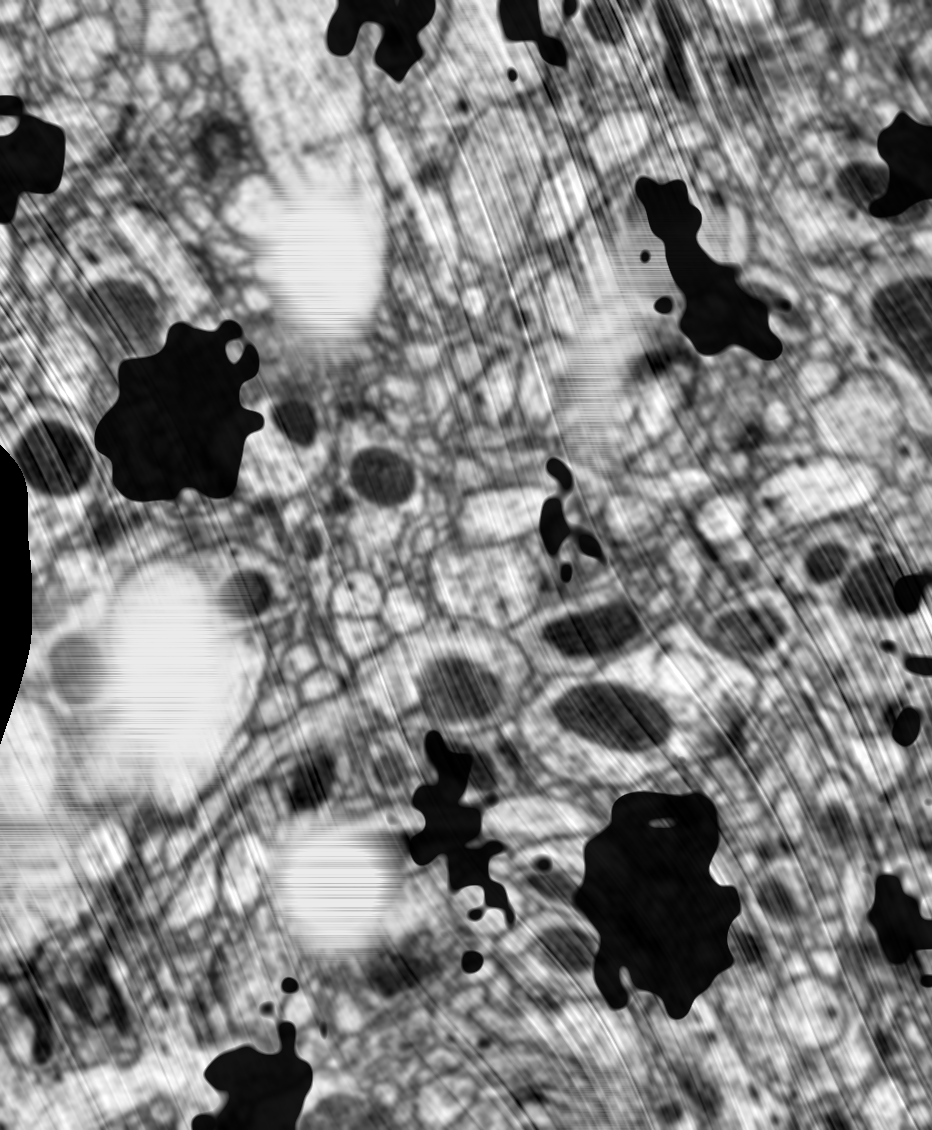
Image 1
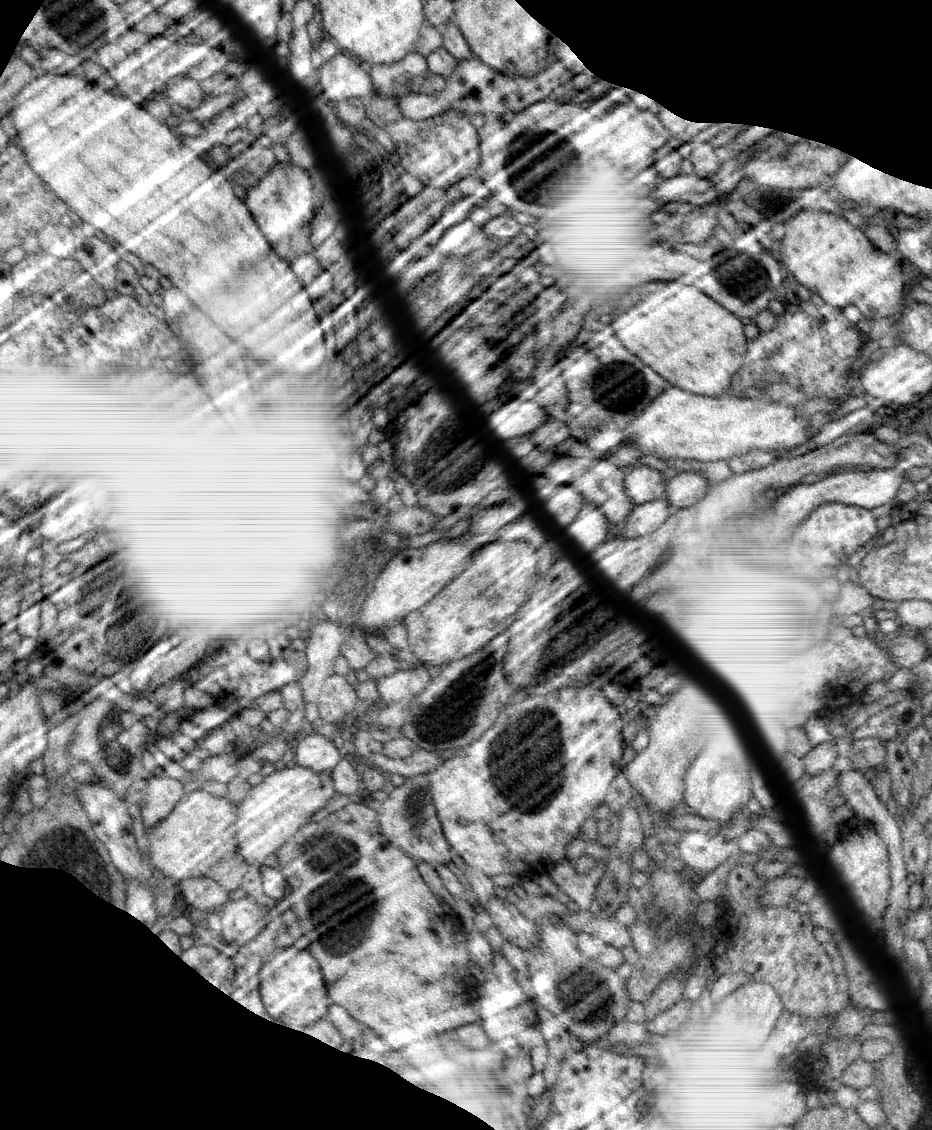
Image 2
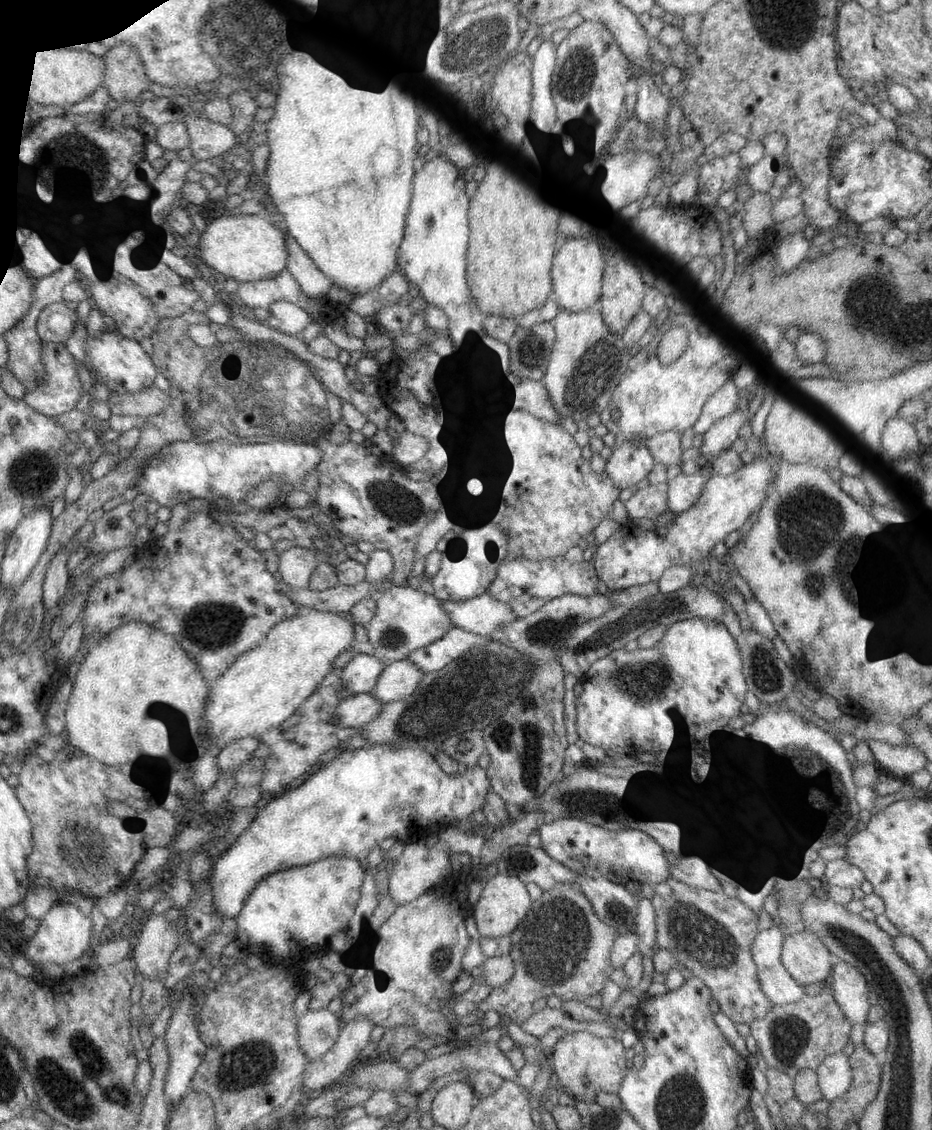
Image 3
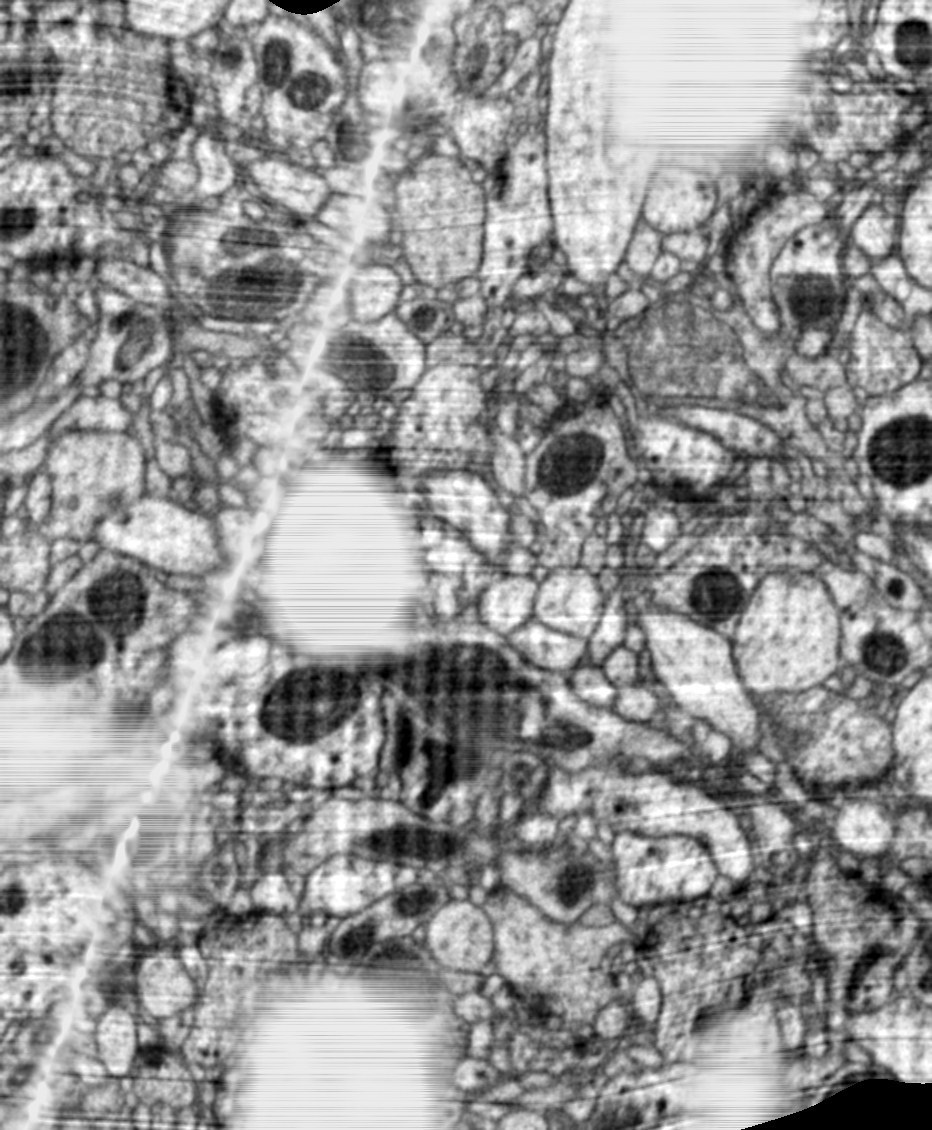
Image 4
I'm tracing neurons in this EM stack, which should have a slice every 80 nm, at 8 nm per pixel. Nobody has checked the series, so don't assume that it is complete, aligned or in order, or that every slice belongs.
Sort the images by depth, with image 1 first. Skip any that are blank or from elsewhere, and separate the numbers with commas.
1, 2, 4, 3

